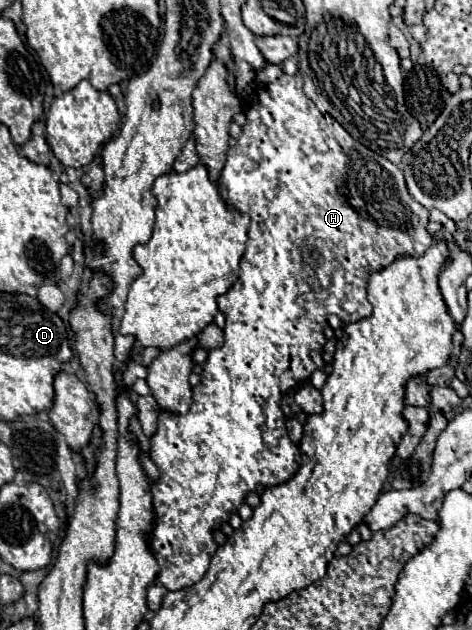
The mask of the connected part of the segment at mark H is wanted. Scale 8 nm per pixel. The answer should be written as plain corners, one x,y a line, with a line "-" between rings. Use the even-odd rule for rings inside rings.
281,75
277,81
267,83
265,87
259,89
257,101
249,101
245,109
245,125
243,133
237,139
235,149
227,151
227,161
219,177
219,189
221,197
231,211
241,211
251,217
251,239
247,239
247,251
241,257
241,273
239,279
225,291
223,295
217,297
219,311
225,315
225,343
223,347
211,349
209,357
203,365
201,373
201,383
193,387
193,403
185,415
181,413
171,413
161,409
159,419
157,419
157,433
151,437
151,449
149,449
149,459
159,467
161,477
157,481
151,481
151,495
153,495
153,511
155,511
155,521
151,527
151,533
147,537
147,543
159,563
159,575
157,583
163,585
167,591
181,591
185,587
191,587
199,583
209,567
211,555
217,549
217,543
213,541
213,527
219,527
223,521
227,521
231,511
237,511
237,507
245,501
245,495
249,491
261,493
263,489
271,485
279,485
293,477
301,465
301,453
299,447
289,439
287,429
285,429
285,419
283,411
279,409
281,397
289,393
291,389
297,389
301,381
307,381
309,375
315,369
323,369
325,361
321,357
323,345
325,345
325,335
323,329
339,329
347,323
355,323
363,317
371,315
371,303
367,301
367,285
369,285
369,273
371,271
381,271
383,267
391,265
399,257
421,257
431,245
435,245
433,235
427,231
429,223
429,211
419,205
407,191
403,171
393,165
391,161
383,159
381,155
373,153
371,149
363,147
359,141
355,141
333,117
323,115
315,103
303,93
303,79
301,75

